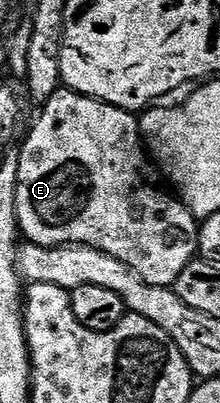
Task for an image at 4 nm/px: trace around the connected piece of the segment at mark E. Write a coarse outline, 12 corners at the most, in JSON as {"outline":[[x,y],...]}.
{"outline":[[67,87],[18,149],[31,244],[175,286],[200,225],[137,114]]}

